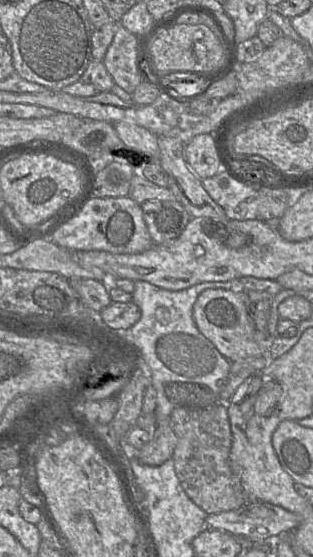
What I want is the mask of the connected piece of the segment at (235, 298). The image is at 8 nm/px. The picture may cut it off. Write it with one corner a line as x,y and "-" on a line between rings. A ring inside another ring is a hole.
206,289
193,306
193,317
199,331
230,362
262,355
262,347
255,339
256,327
246,291

